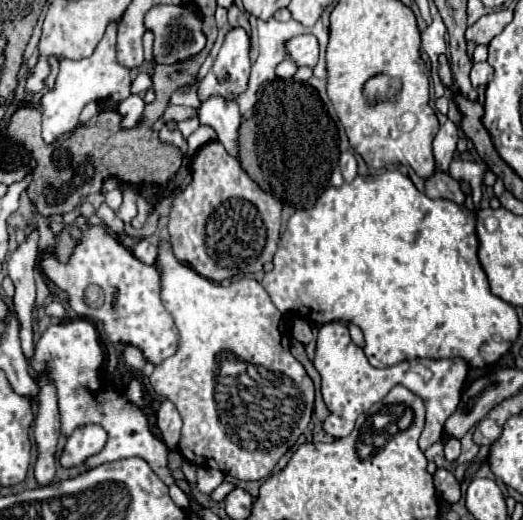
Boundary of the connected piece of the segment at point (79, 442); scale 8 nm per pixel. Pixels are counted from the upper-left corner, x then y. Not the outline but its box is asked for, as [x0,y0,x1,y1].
[60,425,106,469]

